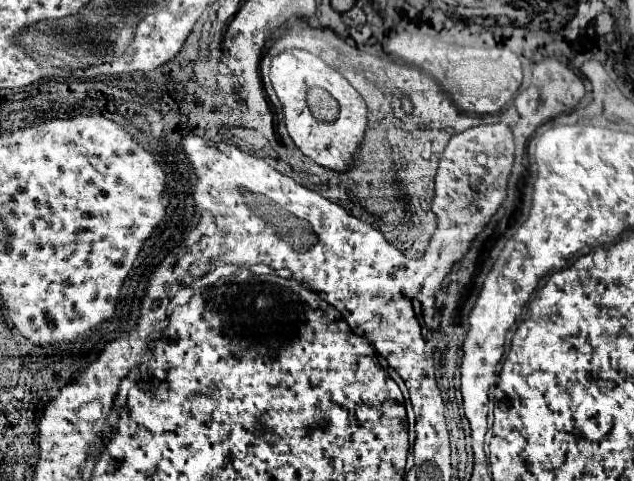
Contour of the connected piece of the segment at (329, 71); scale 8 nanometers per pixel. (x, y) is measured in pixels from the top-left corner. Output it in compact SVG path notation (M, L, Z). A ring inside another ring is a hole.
M287 49L271 61L271 83L283 105L287 131L293 143L301 149L301 153L313 159L317 165L333 169L333 171L351 169L355 163L355 157L359 155L361 141L367 129L367 105L363 97L351 87L351 83L339 71L323 63L319 57L301 49ZM313 87L331 91L331 95L339 101L341 111L333 123L321 123L311 115L305 97L307 97L307 91Z

